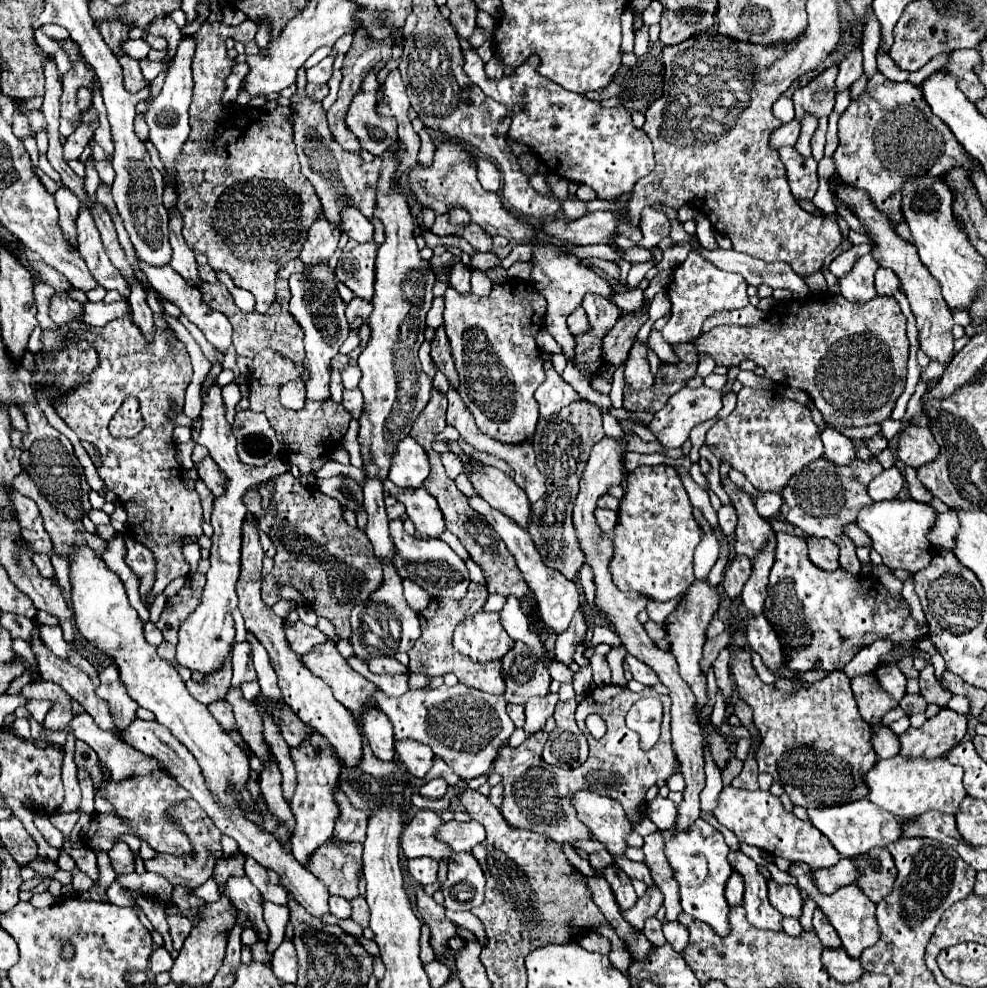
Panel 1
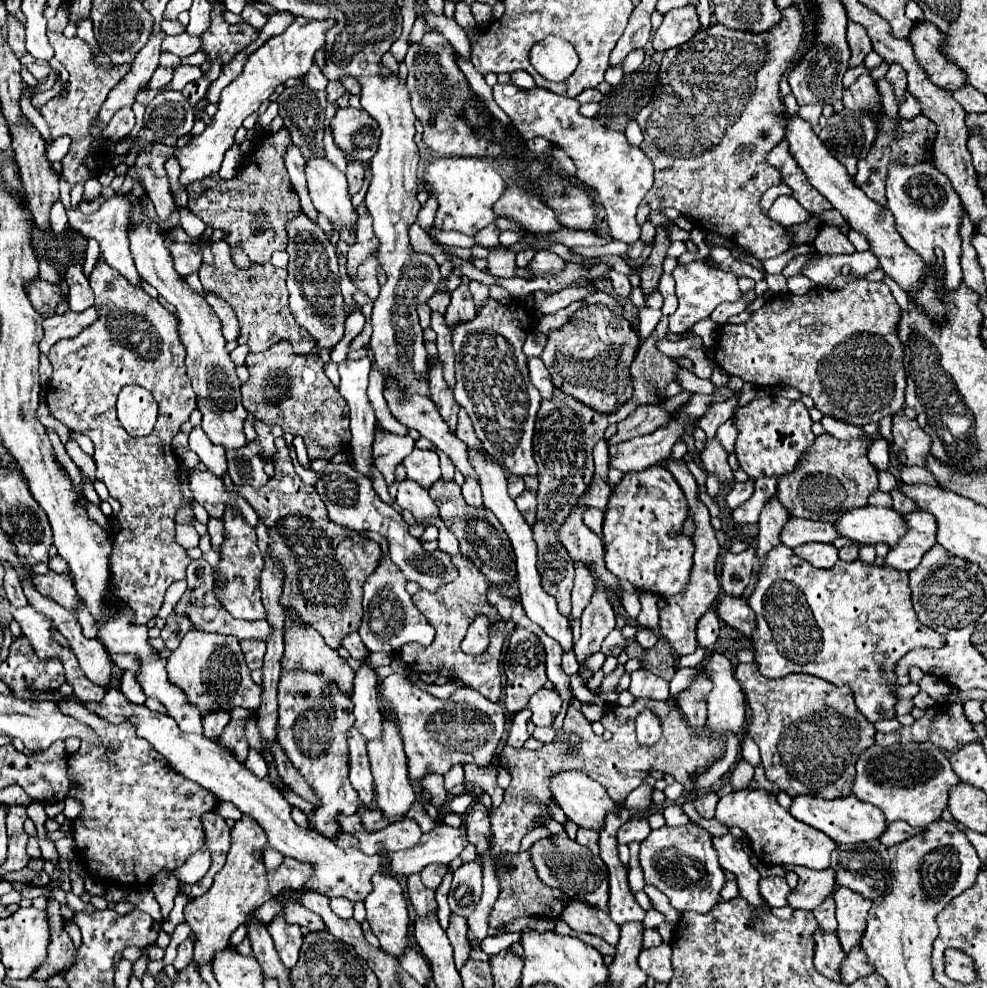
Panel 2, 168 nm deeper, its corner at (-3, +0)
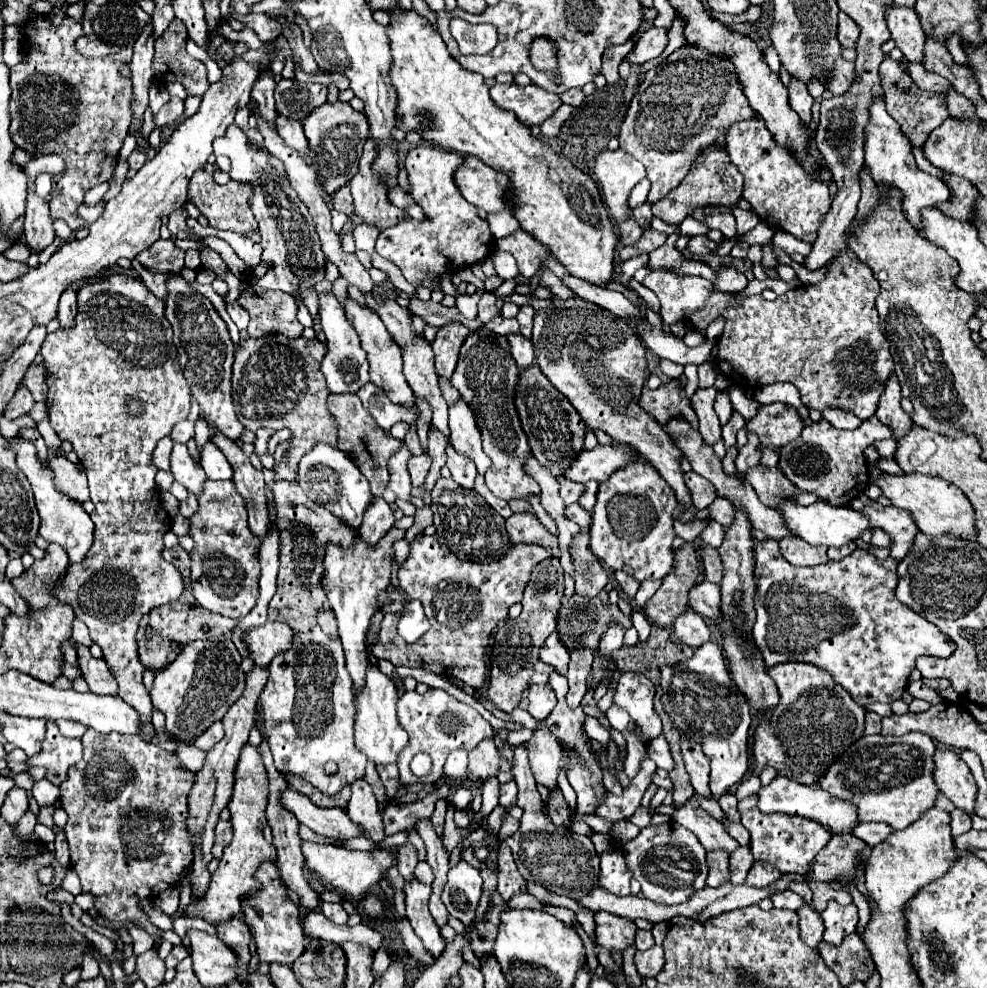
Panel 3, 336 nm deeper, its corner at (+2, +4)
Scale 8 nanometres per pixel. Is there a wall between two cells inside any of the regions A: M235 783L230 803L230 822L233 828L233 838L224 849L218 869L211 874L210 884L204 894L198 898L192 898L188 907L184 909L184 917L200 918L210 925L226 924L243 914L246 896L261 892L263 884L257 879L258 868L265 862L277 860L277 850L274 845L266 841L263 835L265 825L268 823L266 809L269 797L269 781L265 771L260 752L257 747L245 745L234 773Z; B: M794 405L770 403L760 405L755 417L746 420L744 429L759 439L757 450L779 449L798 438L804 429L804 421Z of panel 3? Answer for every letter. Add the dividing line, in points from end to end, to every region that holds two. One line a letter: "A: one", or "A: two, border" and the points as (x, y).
A: one
B: one

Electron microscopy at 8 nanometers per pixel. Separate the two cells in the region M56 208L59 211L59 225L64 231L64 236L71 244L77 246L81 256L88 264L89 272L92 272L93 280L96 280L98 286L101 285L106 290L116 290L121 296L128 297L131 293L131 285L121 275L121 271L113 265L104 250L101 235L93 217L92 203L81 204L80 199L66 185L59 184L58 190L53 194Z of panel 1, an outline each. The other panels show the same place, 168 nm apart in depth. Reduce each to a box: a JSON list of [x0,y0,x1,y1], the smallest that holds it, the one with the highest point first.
[[53,184,80,246],[76,203,131,297]]

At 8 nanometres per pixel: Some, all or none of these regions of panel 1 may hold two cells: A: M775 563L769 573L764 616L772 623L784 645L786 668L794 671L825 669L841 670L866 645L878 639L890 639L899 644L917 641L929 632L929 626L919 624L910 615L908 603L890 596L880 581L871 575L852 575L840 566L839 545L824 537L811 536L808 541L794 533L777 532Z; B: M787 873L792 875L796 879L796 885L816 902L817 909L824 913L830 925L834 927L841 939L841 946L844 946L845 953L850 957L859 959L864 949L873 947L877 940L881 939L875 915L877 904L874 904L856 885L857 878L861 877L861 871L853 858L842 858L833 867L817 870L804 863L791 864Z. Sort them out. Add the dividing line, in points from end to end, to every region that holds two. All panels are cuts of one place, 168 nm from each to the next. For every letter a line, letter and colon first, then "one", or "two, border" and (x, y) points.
A: two, border (807, 541), (807, 556), (818, 567), (829, 571), (840, 567)
B: two, border (813, 870), (812, 878), (816, 887), (825, 894), (844, 885), (855, 884)

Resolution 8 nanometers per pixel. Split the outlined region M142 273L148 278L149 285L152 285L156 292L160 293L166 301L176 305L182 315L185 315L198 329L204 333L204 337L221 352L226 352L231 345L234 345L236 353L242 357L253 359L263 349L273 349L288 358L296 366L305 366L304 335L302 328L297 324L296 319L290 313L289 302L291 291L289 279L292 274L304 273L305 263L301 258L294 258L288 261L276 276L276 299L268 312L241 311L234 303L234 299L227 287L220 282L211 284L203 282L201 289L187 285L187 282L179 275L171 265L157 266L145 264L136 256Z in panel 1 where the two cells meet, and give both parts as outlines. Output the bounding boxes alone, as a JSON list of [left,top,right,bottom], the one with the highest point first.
[[136,256,233,352],[200,258,305,366]]

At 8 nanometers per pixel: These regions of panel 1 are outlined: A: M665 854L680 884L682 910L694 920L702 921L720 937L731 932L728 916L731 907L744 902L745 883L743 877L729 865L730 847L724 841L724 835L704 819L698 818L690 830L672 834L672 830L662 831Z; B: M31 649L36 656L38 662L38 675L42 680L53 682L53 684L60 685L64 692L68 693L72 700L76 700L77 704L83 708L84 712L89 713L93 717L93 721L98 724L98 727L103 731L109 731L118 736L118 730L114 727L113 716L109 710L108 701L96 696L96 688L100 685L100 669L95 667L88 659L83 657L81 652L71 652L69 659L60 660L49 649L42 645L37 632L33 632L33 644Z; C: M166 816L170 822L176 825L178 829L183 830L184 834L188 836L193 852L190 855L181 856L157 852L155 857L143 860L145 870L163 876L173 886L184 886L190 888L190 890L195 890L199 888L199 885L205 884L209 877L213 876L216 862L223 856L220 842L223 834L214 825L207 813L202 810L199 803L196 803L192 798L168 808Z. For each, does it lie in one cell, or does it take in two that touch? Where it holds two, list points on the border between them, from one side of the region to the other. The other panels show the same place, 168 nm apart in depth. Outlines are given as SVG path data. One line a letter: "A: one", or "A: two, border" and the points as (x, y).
A: two, border (733, 870), (724, 885), (724, 898), (731, 906)
B: one
C: one

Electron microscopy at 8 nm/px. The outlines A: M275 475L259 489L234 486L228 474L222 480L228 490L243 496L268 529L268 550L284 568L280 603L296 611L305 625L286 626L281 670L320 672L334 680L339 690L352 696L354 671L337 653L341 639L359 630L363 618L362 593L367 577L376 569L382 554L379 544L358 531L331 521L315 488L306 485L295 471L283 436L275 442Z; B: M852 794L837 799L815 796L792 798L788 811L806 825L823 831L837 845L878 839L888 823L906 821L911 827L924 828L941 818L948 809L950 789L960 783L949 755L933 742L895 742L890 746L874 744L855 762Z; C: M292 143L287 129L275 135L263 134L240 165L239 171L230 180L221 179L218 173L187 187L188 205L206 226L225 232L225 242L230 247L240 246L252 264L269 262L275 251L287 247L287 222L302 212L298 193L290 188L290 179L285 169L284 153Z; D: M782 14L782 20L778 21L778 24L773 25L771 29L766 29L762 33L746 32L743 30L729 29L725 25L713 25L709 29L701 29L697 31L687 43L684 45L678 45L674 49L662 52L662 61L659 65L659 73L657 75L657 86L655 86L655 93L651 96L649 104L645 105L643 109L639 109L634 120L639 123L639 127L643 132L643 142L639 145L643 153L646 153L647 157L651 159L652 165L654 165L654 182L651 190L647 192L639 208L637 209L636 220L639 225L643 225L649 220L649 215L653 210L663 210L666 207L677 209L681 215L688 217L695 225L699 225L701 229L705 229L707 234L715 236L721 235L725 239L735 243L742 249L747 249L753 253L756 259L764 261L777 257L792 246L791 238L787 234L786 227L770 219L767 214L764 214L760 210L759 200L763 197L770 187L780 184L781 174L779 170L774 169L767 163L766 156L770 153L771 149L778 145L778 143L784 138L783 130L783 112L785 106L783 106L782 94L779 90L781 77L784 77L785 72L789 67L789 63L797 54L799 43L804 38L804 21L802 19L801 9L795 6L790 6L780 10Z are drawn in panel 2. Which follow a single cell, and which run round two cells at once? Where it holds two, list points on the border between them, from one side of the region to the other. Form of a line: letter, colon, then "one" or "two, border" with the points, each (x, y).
A: two, border (305, 625), (311, 626), (331, 648), (336, 650)
B: two, border (851, 794), (860, 800), (873, 804), (888, 822)
C: one
D: one

